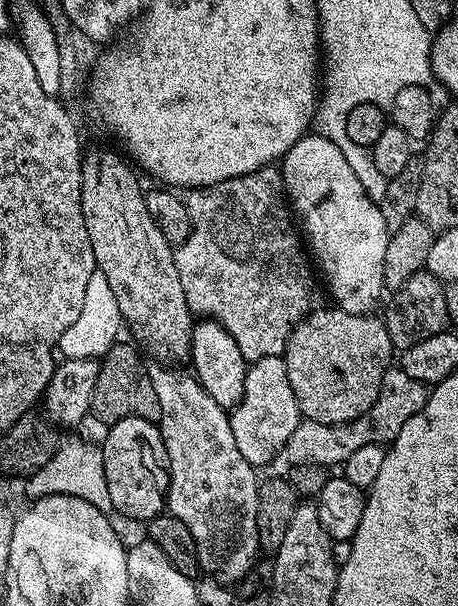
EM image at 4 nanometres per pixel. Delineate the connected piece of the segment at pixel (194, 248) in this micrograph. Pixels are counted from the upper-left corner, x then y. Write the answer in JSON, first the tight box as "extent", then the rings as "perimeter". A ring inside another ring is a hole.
{"extent":[174,165,315,363],"perimeter":[[[273,165],[261,166],[256,172],[248,172],[245,176],[236,176],[232,180],[224,180],[220,184],[200,186],[191,189],[187,194],[190,195],[185,195],[184,201],[190,213],[190,235],[186,242],[181,243],[175,249],[174,259],[176,260],[176,272],[180,272],[180,284],[184,284],[184,296],[188,300],[188,308],[191,314],[201,316],[206,320],[213,319],[213,321],[220,323],[228,334],[232,336],[232,340],[236,340],[236,348],[240,348],[240,352],[245,356],[247,363],[260,360],[264,356],[285,355],[290,333],[306,319],[306,315],[310,313],[315,305],[315,271],[312,269],[311,259],[304,249],[303,239],[296,229],[296,222],[292,217],[291,207],[288,205],[286,187],[282,184],[281,169],[275,168]]]}

